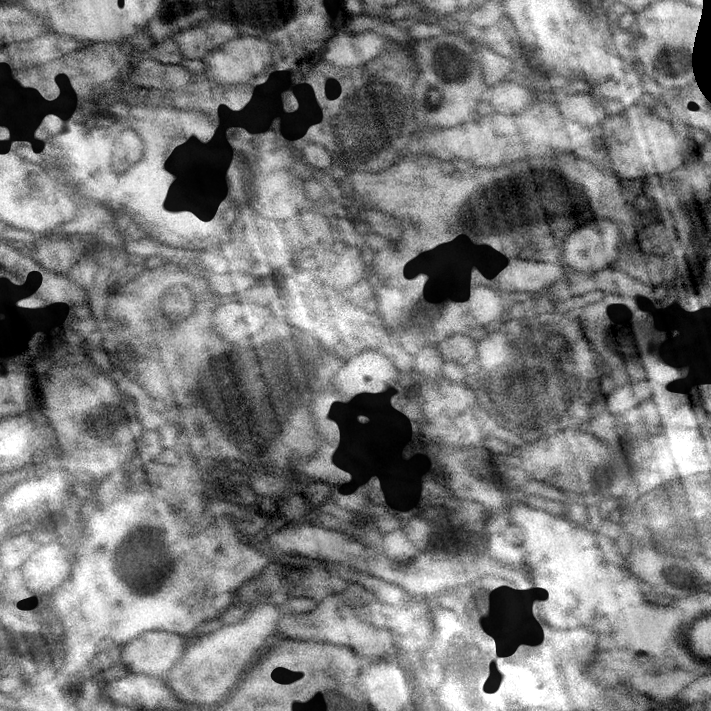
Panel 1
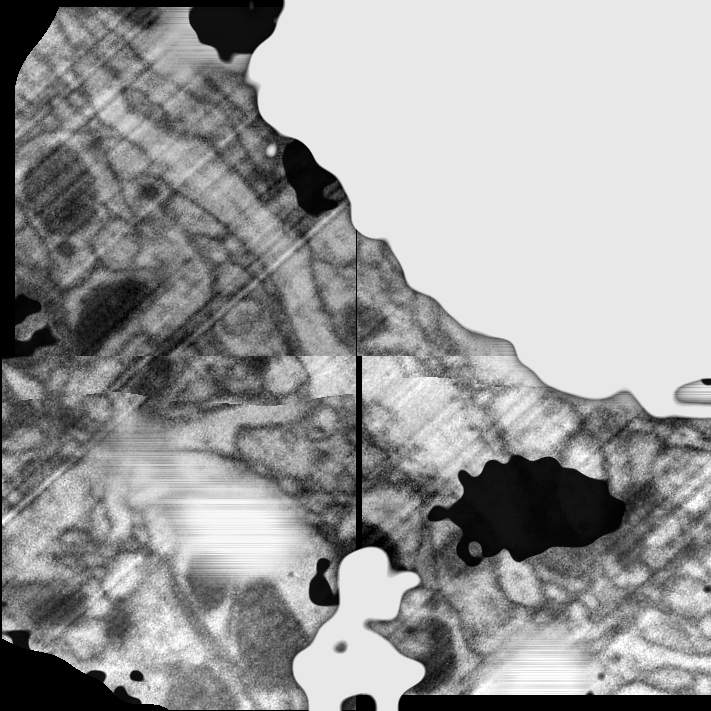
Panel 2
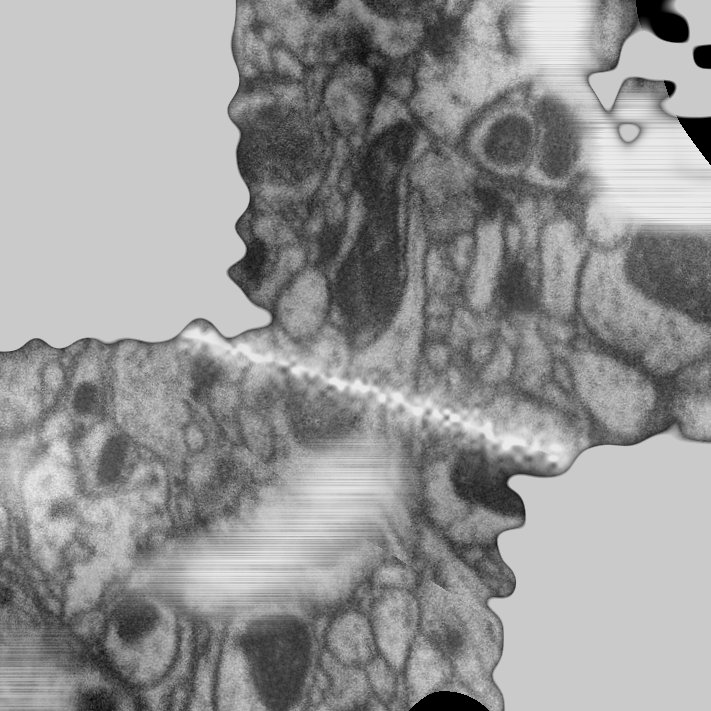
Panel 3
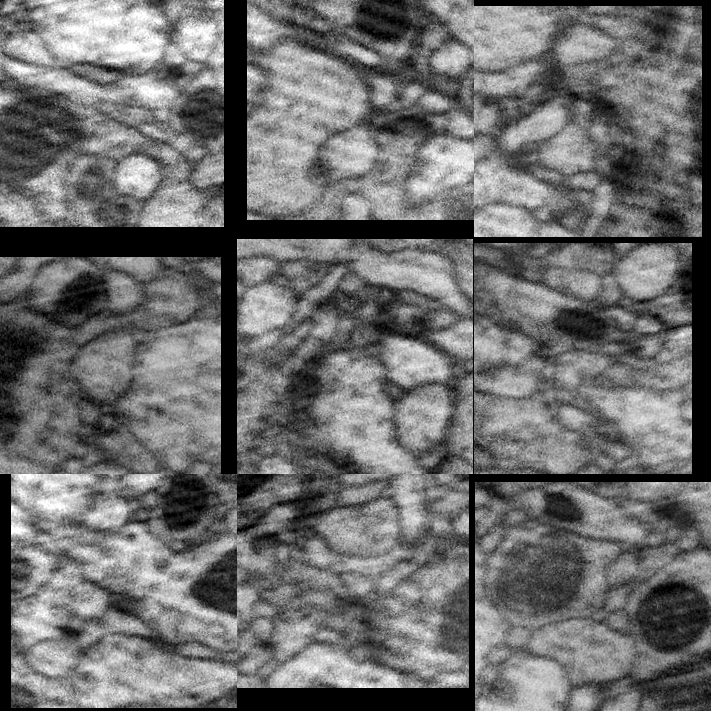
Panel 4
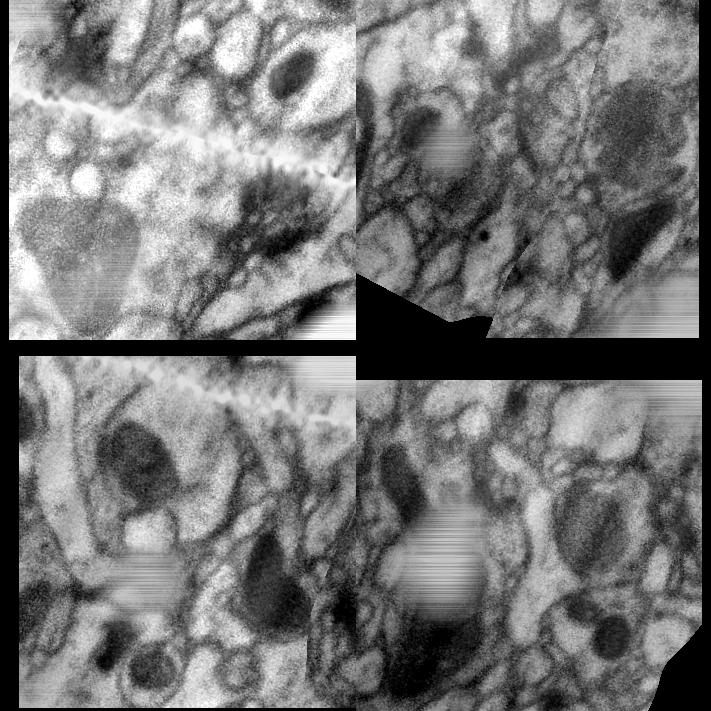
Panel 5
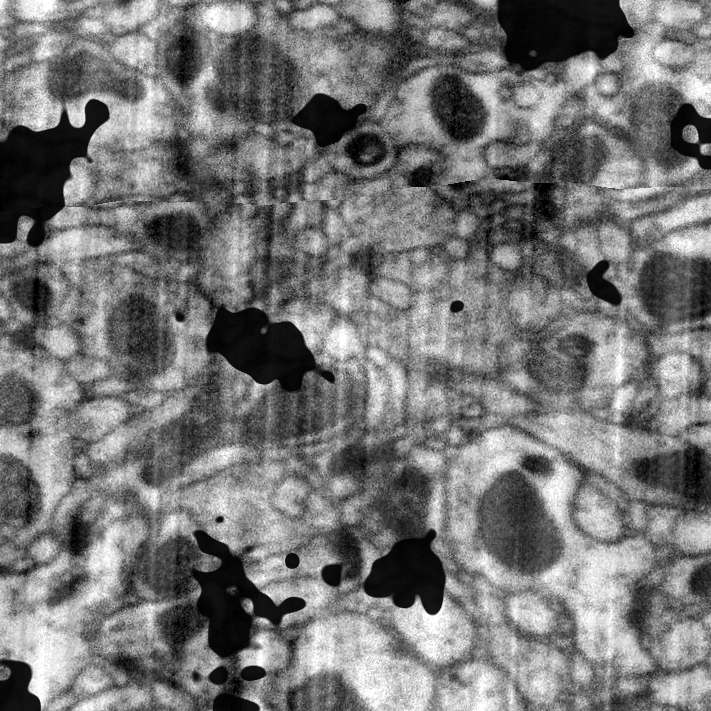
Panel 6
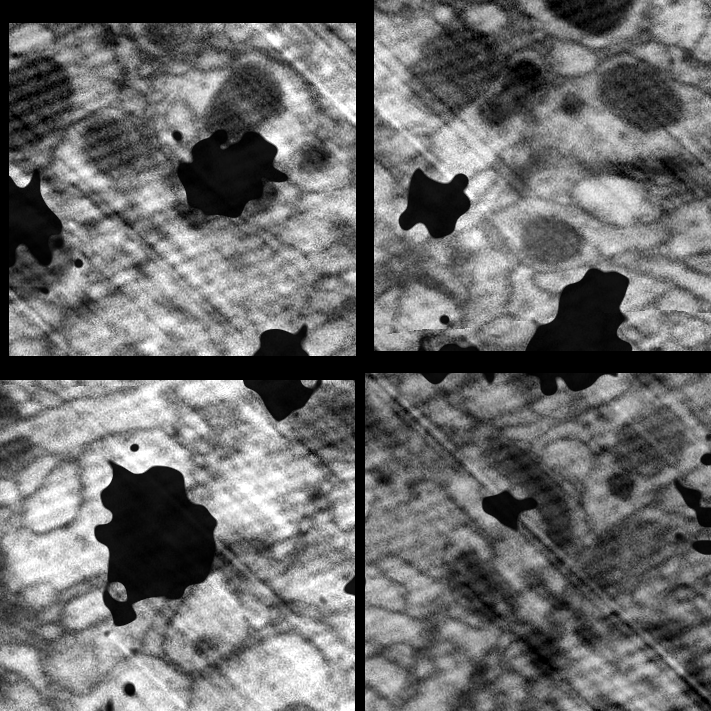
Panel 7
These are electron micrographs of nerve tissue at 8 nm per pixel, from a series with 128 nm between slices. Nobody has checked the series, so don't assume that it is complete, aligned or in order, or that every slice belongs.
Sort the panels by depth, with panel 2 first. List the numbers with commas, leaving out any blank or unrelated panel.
2, 7, 6, 3, 1, 5, 4

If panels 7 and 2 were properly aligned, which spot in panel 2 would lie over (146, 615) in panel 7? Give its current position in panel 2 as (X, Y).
(447, 552)

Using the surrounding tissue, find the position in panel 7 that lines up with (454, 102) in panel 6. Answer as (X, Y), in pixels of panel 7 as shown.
(245, 103)

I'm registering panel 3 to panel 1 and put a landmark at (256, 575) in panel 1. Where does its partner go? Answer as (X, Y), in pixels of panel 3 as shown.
(522, 378)

